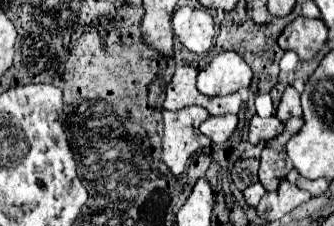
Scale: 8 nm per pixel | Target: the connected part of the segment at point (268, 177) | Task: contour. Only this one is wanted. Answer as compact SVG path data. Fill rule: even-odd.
M290 118L284 126L284 132L278 134L278 138L272 138L266 142L260 158L260 184L272 192L278 188L278 182L286 178L286 174L292 170L292 162L286 154L286 142L302 128L302 118Z

